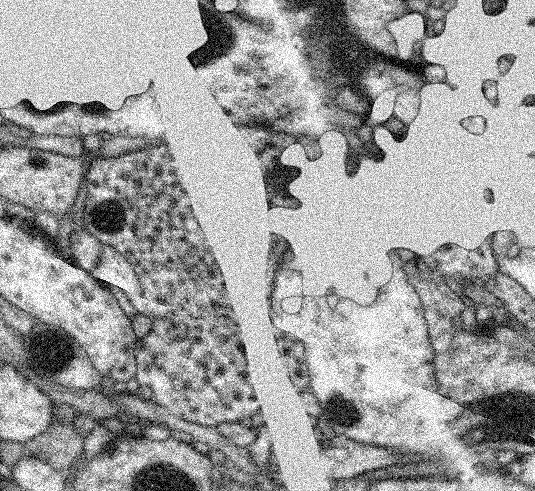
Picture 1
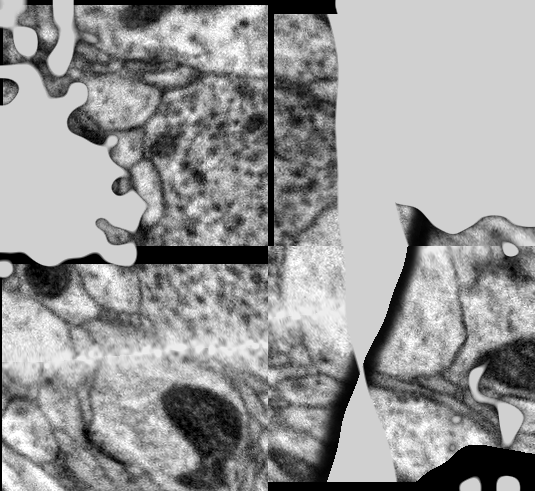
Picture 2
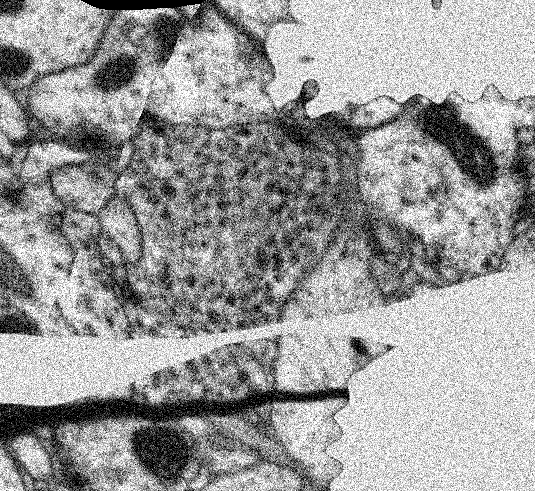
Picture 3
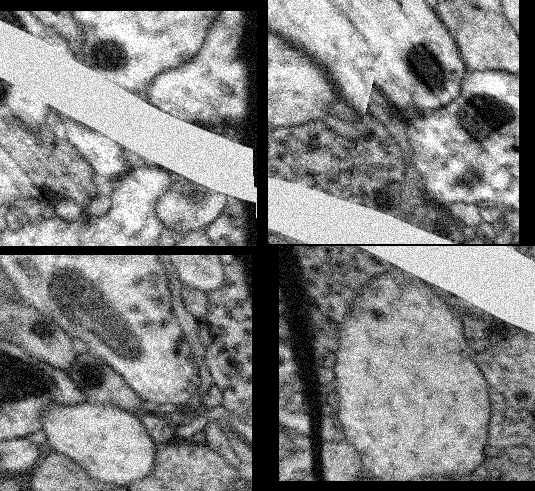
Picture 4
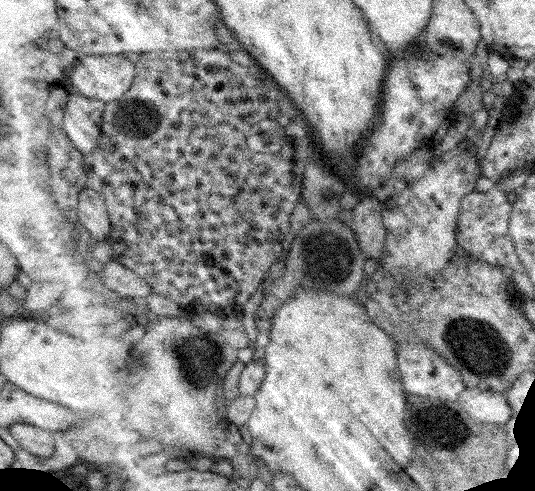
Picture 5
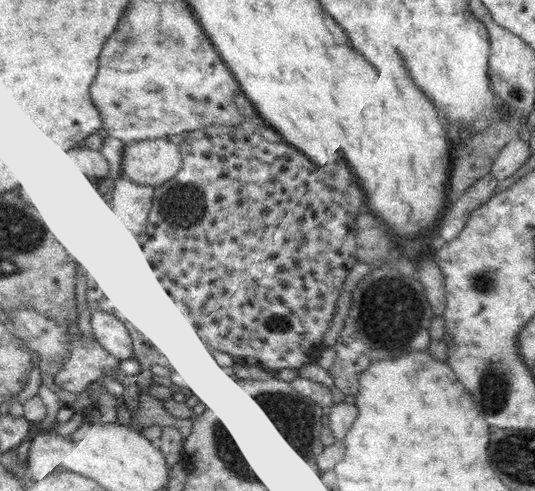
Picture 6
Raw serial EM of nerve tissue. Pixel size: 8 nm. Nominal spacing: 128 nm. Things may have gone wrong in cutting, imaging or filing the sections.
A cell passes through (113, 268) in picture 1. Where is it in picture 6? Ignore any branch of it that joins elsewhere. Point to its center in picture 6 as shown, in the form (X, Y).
(132, 203)

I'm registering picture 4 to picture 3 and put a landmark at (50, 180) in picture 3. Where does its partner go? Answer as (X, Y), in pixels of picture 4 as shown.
(141, 204)

